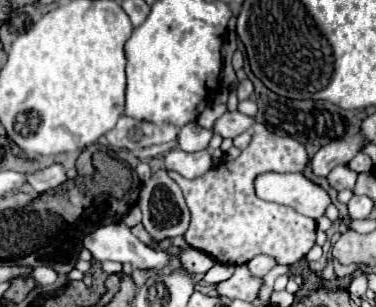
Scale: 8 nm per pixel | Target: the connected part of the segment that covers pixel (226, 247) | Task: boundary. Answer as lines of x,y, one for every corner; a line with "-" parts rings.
256,124
250,146
236,160
222,162
194,180
168,172
182,188
192,214
190,228
184,234
188,246
210,254
222,264
246,264
258,254
268,254
278,264
288,266
304,258
316,242
316,222
290,206
264,202
254,194
254,178
262,172
280,172
280,164
288,164
288,172
302,172
308,164
304,146
290,136
274,136
262,124

